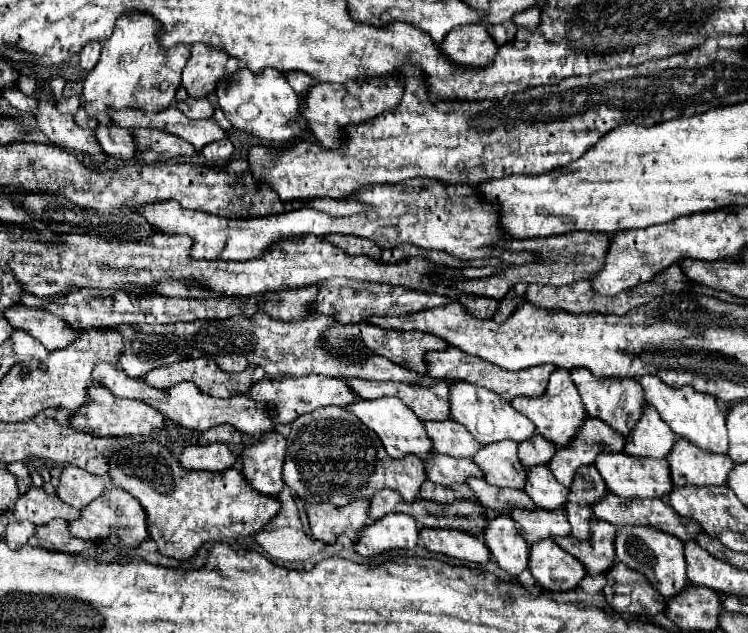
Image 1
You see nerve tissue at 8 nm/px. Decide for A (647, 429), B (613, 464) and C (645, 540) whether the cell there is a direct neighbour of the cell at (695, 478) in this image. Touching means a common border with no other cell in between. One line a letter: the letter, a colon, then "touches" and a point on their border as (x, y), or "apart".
A: touches (672, 448)
B: touches (670, 471)
C: apart

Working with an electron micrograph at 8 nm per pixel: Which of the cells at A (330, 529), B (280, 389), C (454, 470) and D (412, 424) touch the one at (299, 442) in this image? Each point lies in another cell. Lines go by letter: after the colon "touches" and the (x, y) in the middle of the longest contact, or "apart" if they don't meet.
A: touches (337, 505)
B: touches (318, 408)
C: touches (424, 470)
D: touches (399, 458)

